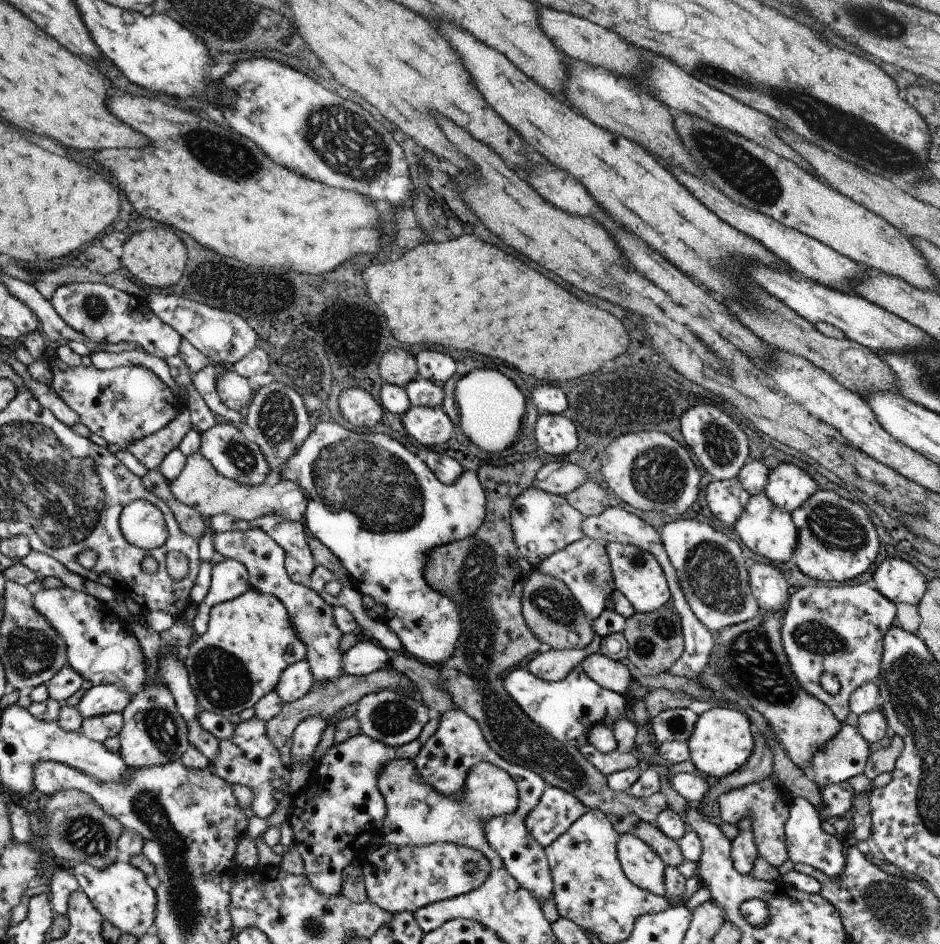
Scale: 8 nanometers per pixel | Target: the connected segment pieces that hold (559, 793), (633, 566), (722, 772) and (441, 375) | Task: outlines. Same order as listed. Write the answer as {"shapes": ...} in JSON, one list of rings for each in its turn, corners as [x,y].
{"shapes":[[[[548,786],[536,808],[524,820],[526,830],[538,844],[546,848],[584,816],[587,810],[574,794]]],[[[610,543],[605,546],[614,576],[615,589],[620,590],[638,613],[650,613],[670,605],[670,589],[660,563],[650,552],[636,546]]],[[[730,707],[710,708],[698,717],[694,732],[687,740],[690,759],[701,774],[722,779],[737,772],[750,758],[754,732],[751,721],[743,712]]],[[[421,350],[416,360],[418,374],[432,382],[443,384],[456,374],[456,362],[448,354]]]]}

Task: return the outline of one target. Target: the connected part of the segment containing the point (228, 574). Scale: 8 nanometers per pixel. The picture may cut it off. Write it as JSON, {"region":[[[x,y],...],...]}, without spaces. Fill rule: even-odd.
{"region":[[[217,558],[212,563],[211,584],[202,602],[197,604],[193,620],[195,636],[206,632],[213,606],[234,600],[252,588],[246,566],[232,558]]]}

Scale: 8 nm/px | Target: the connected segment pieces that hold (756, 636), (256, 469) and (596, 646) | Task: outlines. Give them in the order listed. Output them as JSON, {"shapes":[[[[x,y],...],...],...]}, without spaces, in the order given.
{"shapes":[[[[771,614],[758,615],[752,620],[723,628],[719,631],[720,646],[709,658],[709,664],[736,690],[742,708],[754,708],[774,730],[774,738],[782,742],[790,760],[802,770],[808,770],[814,754],[818,754],[828,740],[832,740],[842,723],[823,703],[800,688],[796,676],[790,670],[784,652],[780,621]]],[[[232,423],[215,424],[201,433],[199,453],[207,457],[225,477],[235,480],[238,484],[262,485],[271,481],[271,465],[268,464],[259,445],[249,441]]],[[[596,635],[592,642],[582,649],[550,649],[540,650],[535,658],[528,662],[528,672],[545,681],[560,681],[570,674],[578,664],[591,654],[601,649],[602,637]]]]}

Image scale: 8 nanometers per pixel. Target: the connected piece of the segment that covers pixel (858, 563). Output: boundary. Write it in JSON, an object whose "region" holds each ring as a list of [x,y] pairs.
{"region":[[[819,490],[791,512],[791,517],[798,532],[794,562],[806,576],[826,582],[846,582],[876,562],[881,542],[870,517],[857,503],[834,491]]]}

